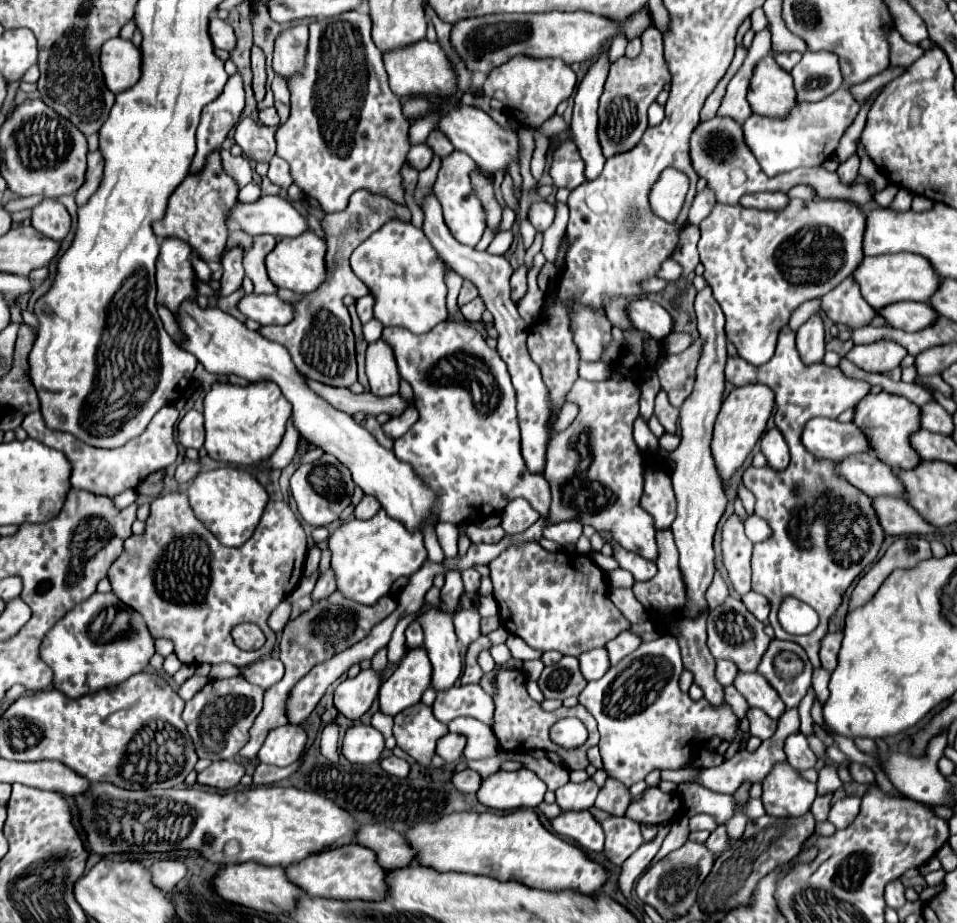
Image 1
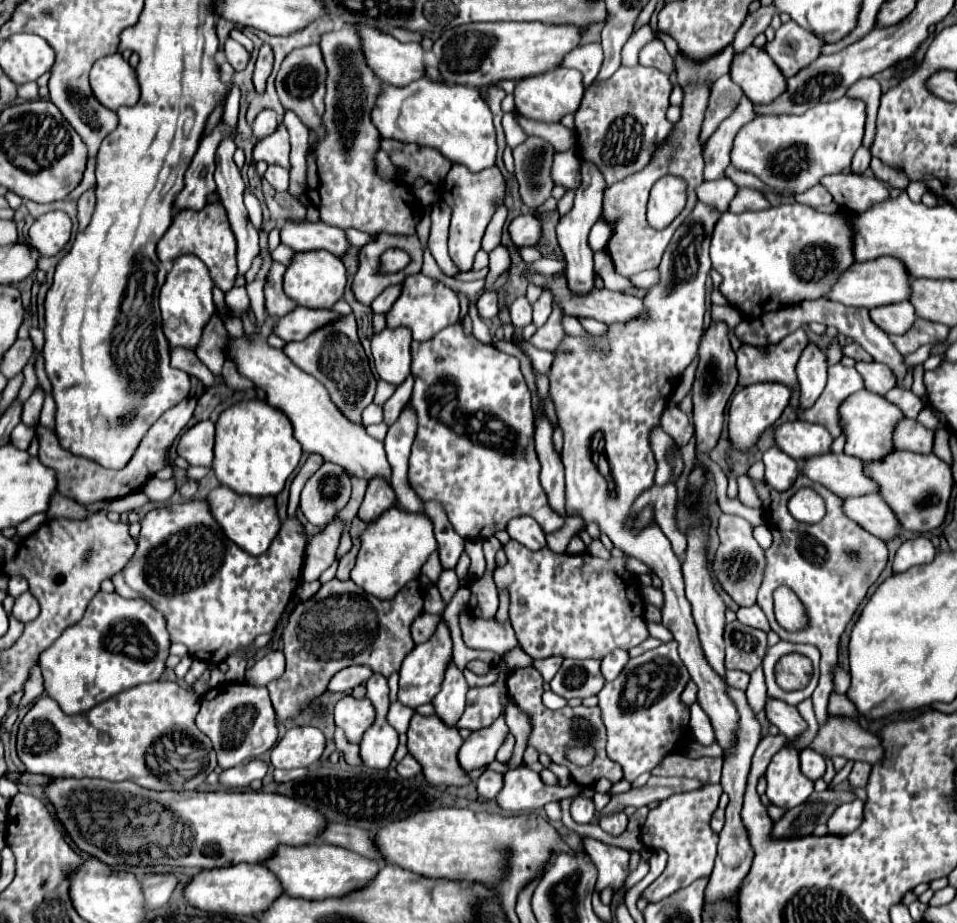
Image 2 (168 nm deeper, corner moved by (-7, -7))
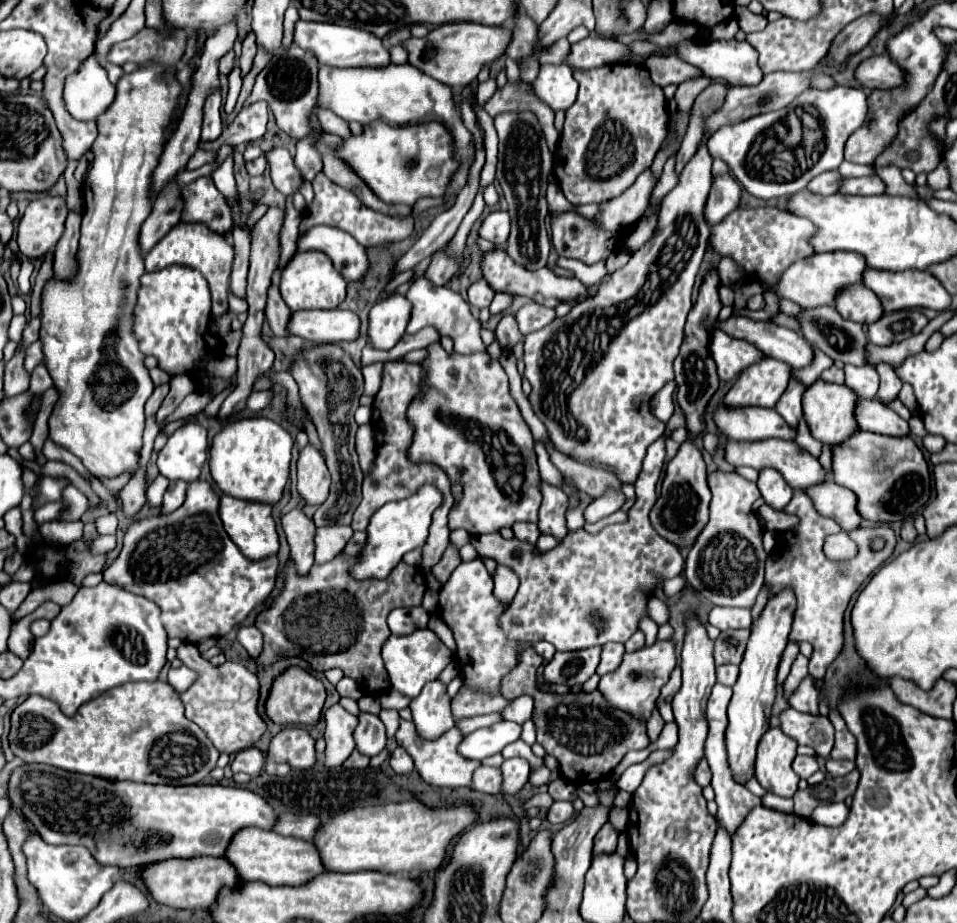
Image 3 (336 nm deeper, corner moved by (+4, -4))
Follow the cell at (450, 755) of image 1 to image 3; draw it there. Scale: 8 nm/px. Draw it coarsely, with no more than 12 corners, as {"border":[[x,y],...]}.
{"border":[[499,722],[465,736],[459,754],[483,760],[517,742],[521,726]]}

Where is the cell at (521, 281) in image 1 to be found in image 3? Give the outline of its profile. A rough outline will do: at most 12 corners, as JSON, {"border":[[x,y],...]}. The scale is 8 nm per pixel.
{"border":[[503,316],[495,330],[499,346],[513,350],[523,340],[515,316]]}

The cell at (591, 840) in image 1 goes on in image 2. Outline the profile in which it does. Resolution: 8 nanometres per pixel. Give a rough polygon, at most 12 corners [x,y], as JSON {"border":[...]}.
{"border":[[582,837],[598,869],[596,891],[620,891],[628,875],[628,851]]}

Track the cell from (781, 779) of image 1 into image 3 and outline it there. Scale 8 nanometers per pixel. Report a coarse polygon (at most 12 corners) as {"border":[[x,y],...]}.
{"border":[[769,728],[757,748],[755,778],[791,798],[797,740]]}

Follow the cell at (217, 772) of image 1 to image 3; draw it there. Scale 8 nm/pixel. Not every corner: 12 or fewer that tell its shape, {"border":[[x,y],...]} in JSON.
{"border":[[255,746],[237,752],[233,772],[257,776],[267,754]]}

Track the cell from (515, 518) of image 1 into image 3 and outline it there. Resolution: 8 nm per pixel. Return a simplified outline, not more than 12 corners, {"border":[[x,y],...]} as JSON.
{"border":[[519,522],[513,526],[515,538],[535,544],[537,524]]}

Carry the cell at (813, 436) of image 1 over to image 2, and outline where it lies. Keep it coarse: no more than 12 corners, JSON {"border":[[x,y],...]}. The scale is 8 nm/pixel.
{"border":[[822,425],[778,427],[776,447],[796,459],[824,455],[832,435]]}

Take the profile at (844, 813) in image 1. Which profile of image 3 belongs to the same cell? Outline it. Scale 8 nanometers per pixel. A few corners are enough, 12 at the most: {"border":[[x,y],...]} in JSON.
{"border":[[843,802],[817,806],[811,820],[825,826],[845,822],[849,808]]}

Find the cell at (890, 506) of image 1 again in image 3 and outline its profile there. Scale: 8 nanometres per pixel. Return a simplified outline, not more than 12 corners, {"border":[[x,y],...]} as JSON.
{"border":[[833,480],[803,490],[843,530],[861,524],[857,500]]}

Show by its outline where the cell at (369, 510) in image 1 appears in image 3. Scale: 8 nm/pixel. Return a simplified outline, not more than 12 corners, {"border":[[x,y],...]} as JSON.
{"border":[[371,424],[357,428],[357,454],[363,472],[375,458]]}

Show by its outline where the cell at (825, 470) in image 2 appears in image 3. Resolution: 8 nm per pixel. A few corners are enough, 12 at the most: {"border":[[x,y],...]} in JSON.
{"border":[[729,440],[725,460],[775,468],[793,490],[827,478],[819,460],[791,440]]}

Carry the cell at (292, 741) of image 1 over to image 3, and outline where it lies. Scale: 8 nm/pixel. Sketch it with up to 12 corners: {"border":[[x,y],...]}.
{"border":[[283,728],[269,758],[297,770],[317,760],[315,740],[303,728]]}

